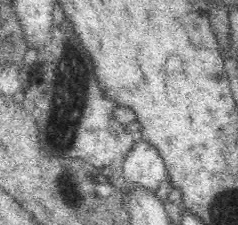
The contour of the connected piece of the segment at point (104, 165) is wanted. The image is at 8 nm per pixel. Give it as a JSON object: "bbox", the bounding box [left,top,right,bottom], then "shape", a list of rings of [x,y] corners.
{"bbox":[23,18,136,186],"shape":[[[65,18],[59,26],[53,24],[50,37],[38,52],[29,73],[29,88],[24,92],[23,110],[33,115],[38,129],[38,141],[47,154],[71,159],[83,159],[93,165],[105,181],[118,186],[123,179],[122,164],[135,142],[136,135],[117,122],[113,112],[117,101],[109,99],[96,76],[91,56]]]}

